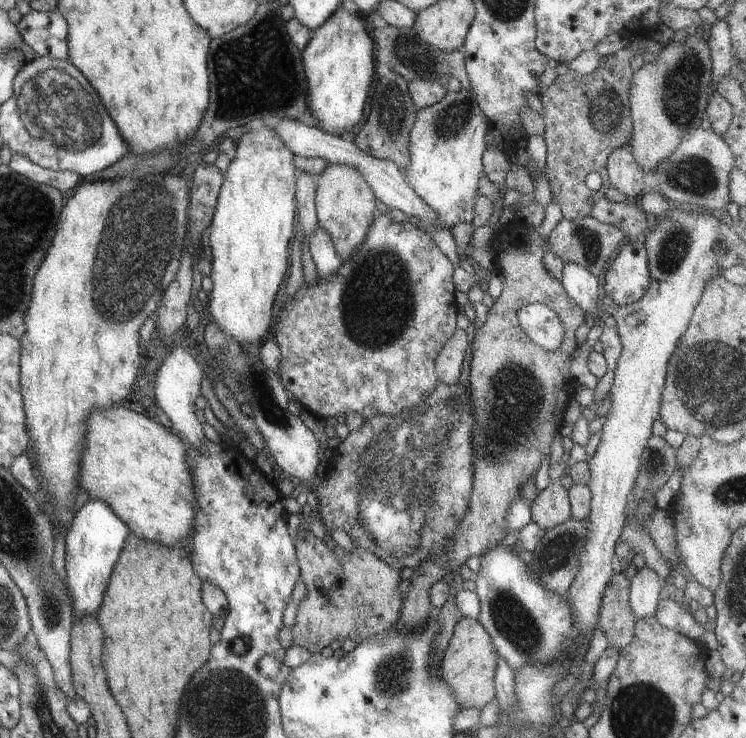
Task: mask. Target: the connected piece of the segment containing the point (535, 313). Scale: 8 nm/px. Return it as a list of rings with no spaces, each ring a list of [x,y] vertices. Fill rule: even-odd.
[[[529,303],[517,311],[518,325],[522,331],[538,346],[545,350],[553,350],[555,338],[555,322],[557,315],[545,305]]]

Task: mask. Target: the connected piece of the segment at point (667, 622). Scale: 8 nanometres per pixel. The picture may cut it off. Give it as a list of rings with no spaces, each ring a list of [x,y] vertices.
[[[665,597],[663,599],[659,598],[657,601],[653,615],[661,626],[693,639],[710,651],[716,650],[718,642],[714,631],[710,631],[704,625],[699,624],[691,617],[690,613],[689,610],[686,611],[683,606],[677,603],[675,599]]]

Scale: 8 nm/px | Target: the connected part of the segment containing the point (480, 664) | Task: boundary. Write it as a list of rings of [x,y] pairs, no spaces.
[[[463,616],[457,620],[444,648],[438,670],[441,678],[450,686],[461,708],[472,707],[481,710],[487,702],[494,701],[494,672],[497,657],[490,636],[477,619]]]

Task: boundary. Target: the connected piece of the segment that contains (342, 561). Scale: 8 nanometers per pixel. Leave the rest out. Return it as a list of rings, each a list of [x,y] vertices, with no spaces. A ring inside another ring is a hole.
[[[299,530],[294,549],[300,568],[299,577],[307,589],[307,594],[298,604],[293,624],[290,626],[292,641],[295,645],[310,653],[319,653],[321,648],[333,640],[342,642],[345,638],[350,638],[358,643],[373,635],[384,635],[397,627],[403,599],[399,598],[397,592],[397,586],[402,579],[396,568],[359,546],[353,545],[351,550],[347,551],[333,544],[328,538],[320,541],[310,531]]]

